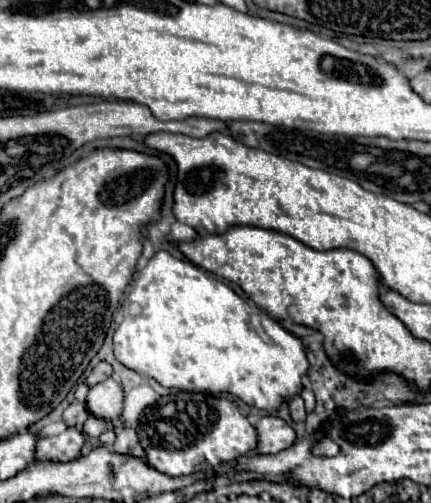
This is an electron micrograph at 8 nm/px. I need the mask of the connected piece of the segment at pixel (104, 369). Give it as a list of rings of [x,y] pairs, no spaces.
[[[101,361],[93,371],[91,371],[91,375],[85,379],[85,385],[87,387],[93,387],[93,385],[97,385],[99,381],[105,381],[109,375],[111,375],[111,365],[109,363],[105,363],[105,361]]]

